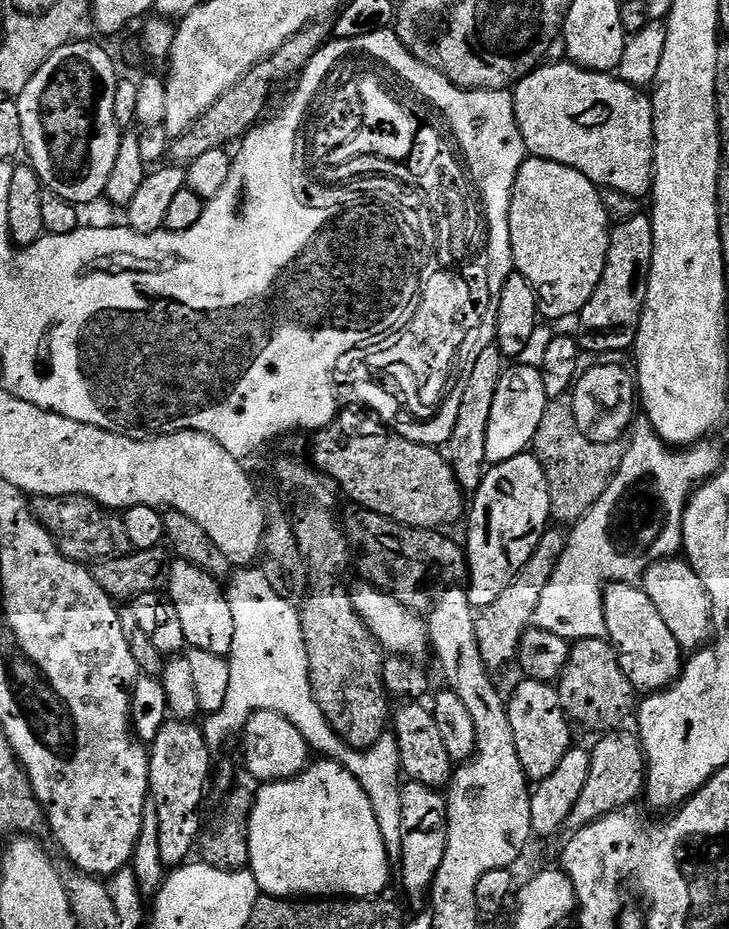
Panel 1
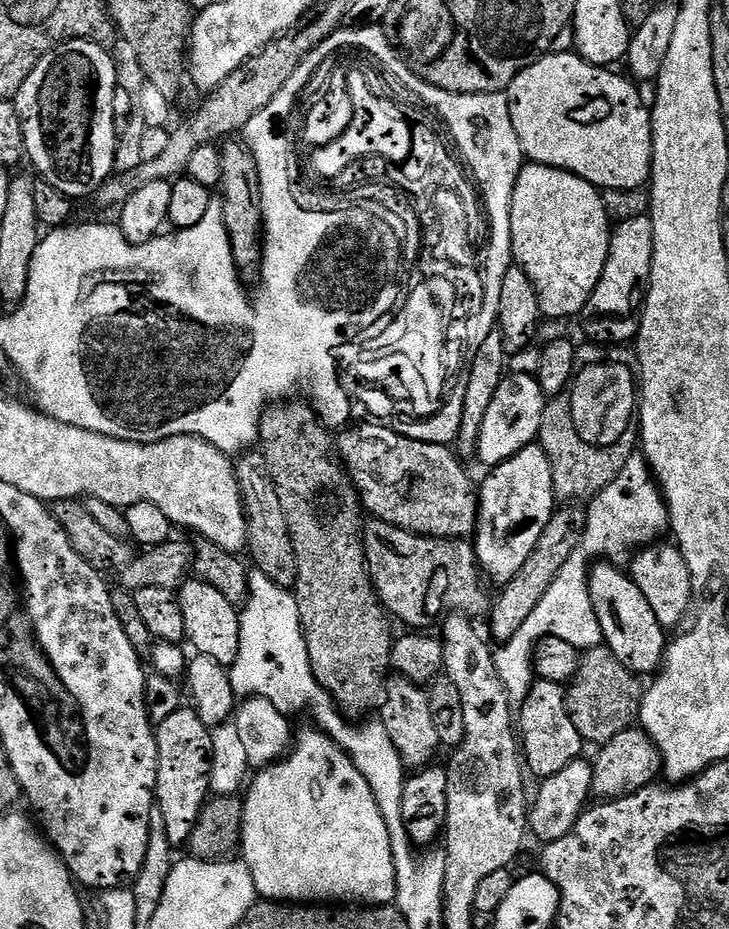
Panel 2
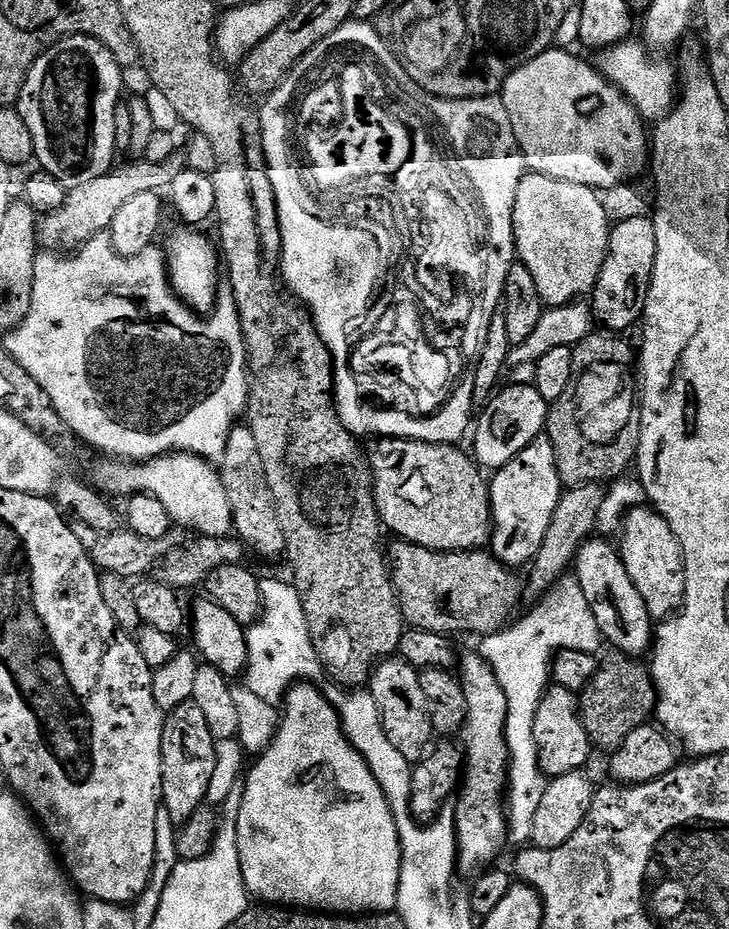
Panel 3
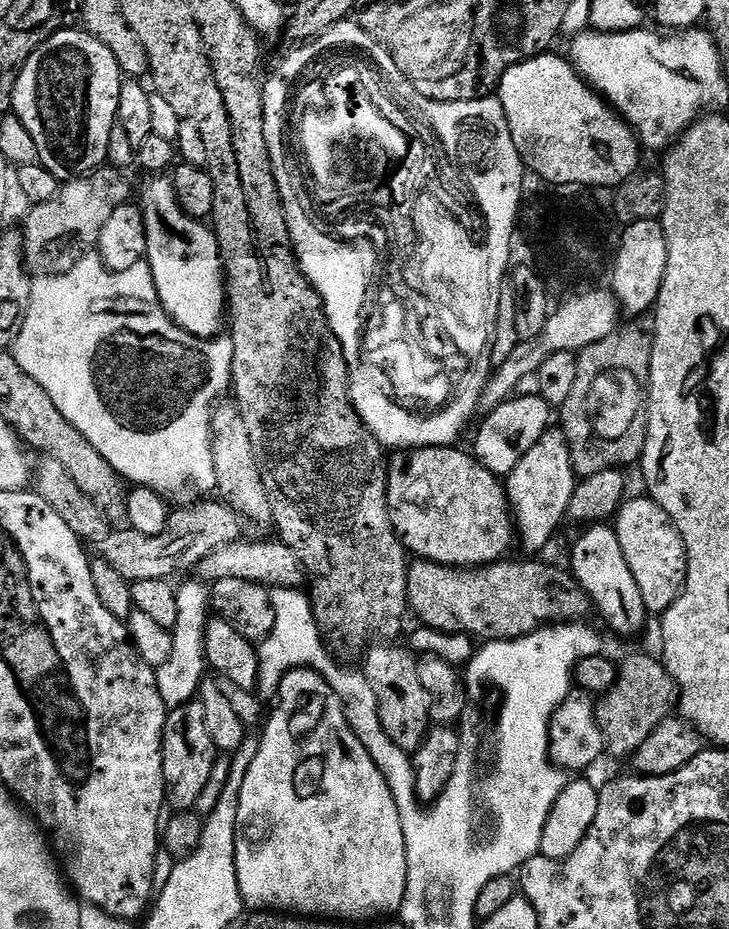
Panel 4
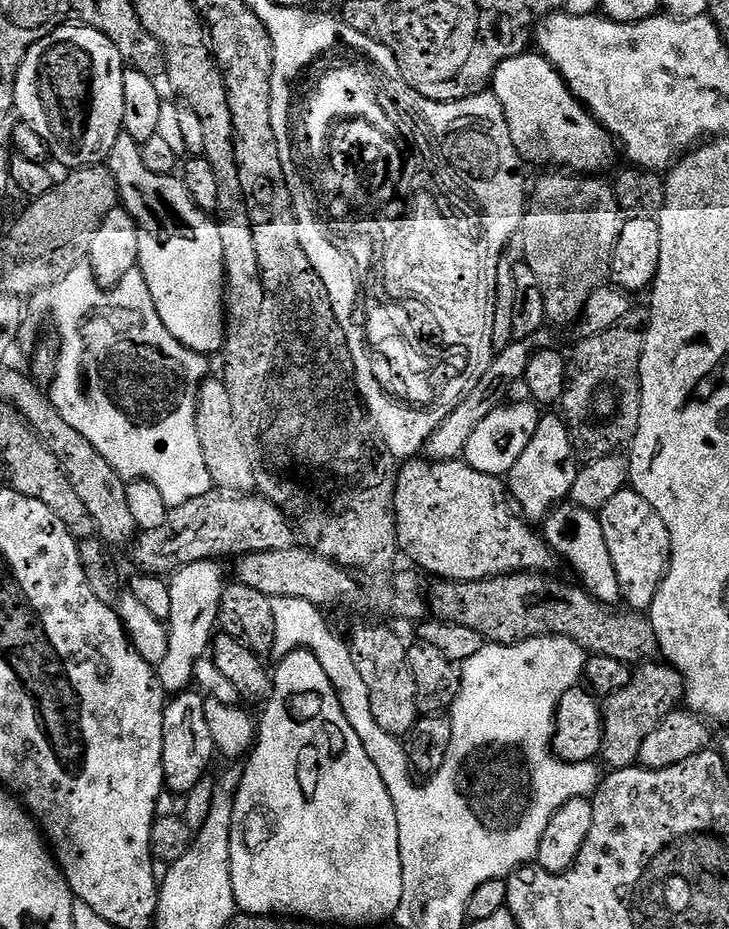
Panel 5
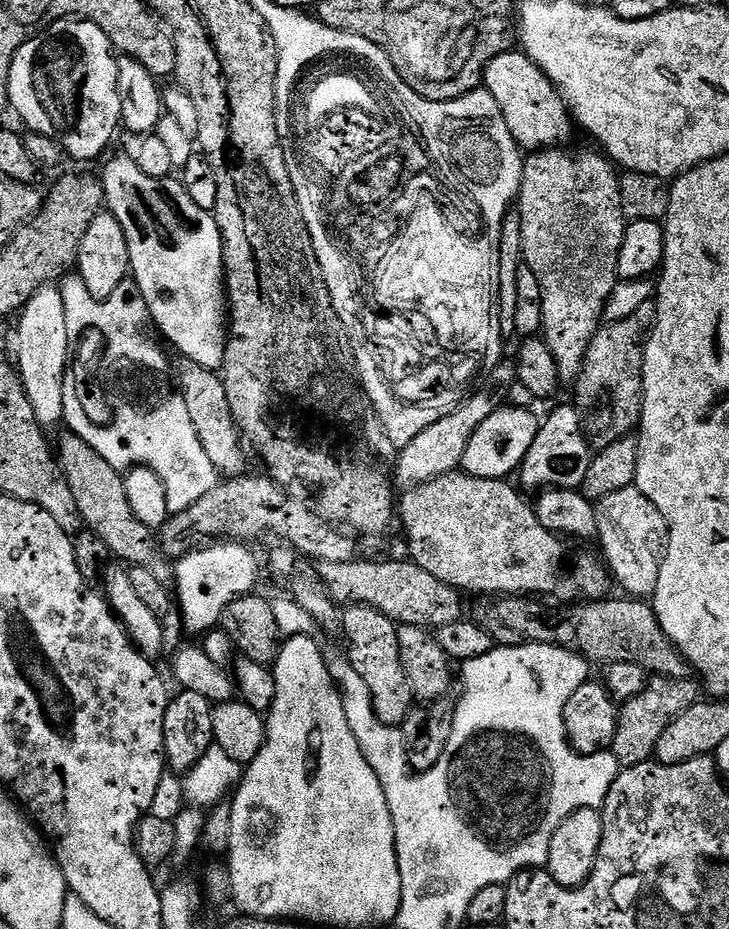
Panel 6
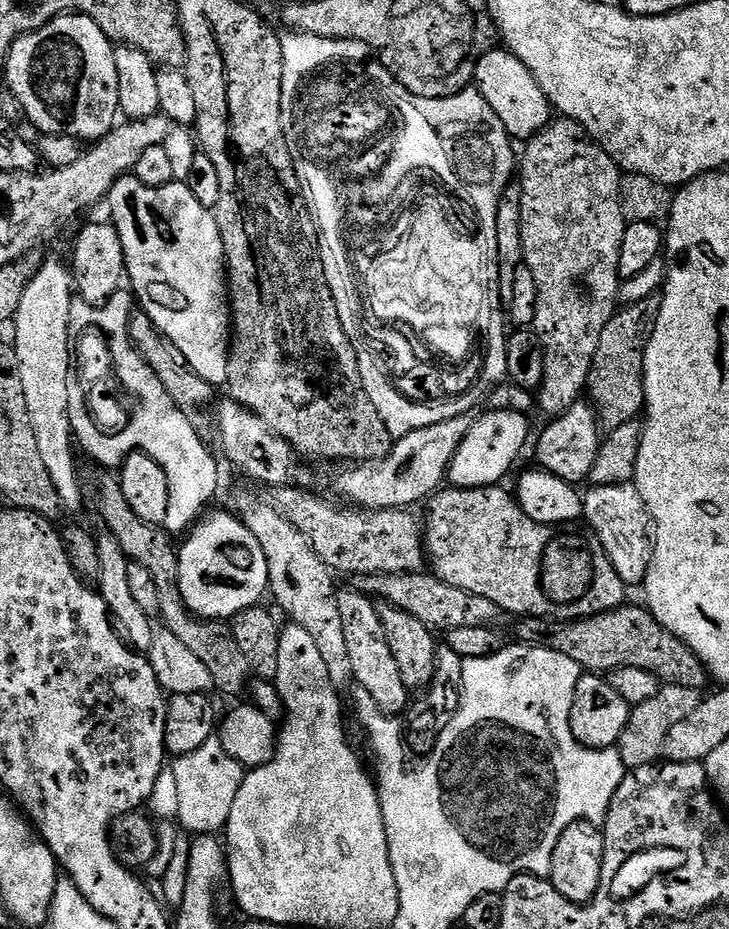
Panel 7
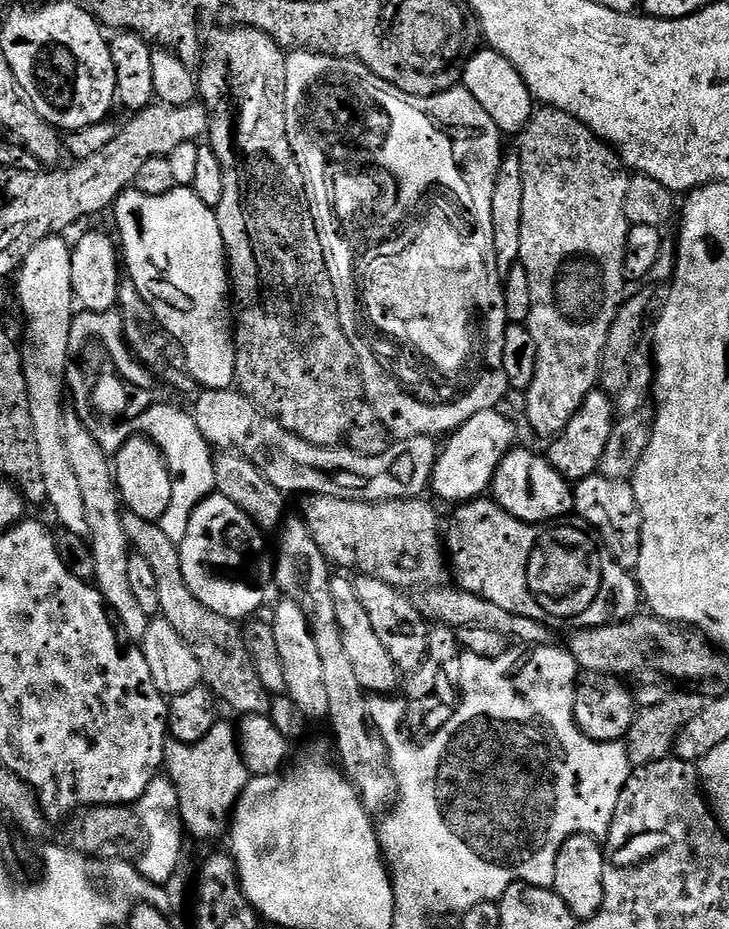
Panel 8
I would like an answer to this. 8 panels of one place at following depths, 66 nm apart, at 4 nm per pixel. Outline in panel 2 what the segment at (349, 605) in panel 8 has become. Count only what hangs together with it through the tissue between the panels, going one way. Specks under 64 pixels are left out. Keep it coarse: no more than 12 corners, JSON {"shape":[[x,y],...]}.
{"shape":[[393,675],[378,719],[405,769],[442,745],[423,687]]}

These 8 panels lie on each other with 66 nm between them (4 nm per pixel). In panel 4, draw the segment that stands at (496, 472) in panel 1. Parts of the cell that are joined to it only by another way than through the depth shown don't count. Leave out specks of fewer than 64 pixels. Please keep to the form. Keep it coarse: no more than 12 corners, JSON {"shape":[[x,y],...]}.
{"shape":[[549,430],[506,477],[525,553],[540,554],[578,477]]}

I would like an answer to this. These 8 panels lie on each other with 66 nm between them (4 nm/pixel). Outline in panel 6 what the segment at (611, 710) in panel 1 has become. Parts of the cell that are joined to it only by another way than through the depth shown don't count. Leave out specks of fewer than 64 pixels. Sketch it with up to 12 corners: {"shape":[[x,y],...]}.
{"shape":[[652,676],[618,708],[621,769],[649,763],[658,738],[698,703],[695,679]]}

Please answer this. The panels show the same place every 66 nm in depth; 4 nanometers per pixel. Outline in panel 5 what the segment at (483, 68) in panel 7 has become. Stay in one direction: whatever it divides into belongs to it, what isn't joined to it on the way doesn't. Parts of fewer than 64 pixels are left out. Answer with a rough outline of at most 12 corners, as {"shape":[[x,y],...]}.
{"shape":[[539,54],[491,91],[521,161],[573,174],[616,164],[616,137]]}

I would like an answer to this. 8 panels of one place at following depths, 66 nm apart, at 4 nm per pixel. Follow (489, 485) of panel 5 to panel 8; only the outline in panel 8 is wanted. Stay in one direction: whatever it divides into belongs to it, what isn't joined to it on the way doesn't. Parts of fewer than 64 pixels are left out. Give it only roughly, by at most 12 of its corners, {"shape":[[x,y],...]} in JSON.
{"shape":[[491,498],[446,532],[462,590],[553,630],[642,608],[583,522],[528,524]]}

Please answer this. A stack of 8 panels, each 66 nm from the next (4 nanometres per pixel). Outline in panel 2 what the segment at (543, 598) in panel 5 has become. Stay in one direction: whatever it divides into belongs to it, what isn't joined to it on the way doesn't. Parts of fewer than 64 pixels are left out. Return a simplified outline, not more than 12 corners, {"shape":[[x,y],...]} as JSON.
{"shape":[[375,518],[376,595],[409,629],[489,611],[475,547]]}

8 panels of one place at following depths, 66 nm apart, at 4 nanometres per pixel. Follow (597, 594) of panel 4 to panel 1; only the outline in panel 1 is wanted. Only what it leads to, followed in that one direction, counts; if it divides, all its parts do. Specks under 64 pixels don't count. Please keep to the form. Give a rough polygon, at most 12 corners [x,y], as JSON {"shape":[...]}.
{"shape":[[635,583],[607,585],[607,639],[633,689],[680,679],[682,649]]}

